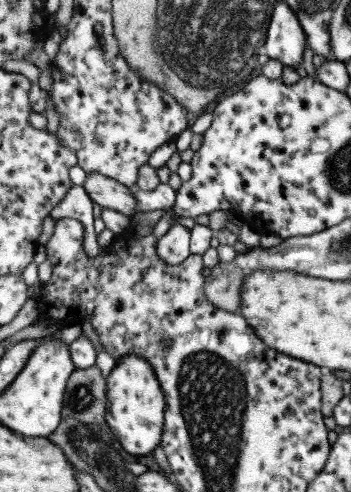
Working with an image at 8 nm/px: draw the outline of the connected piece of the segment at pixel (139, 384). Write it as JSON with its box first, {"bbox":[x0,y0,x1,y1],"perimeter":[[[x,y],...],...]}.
{"bbox":[106,356,166,457],"perimeter":[[[137,356],[121,357],[111,375],[107,376],[106,395],[106,426],[123,449],[137,457],[153,453],[163,435],[166,397],[149,361]]]}

